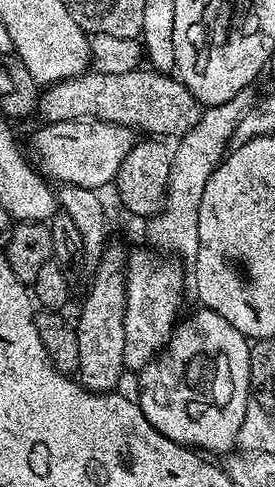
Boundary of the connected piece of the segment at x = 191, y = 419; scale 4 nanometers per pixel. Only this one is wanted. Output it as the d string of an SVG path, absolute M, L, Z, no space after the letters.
M198 310L195 316L181 321L170 335L165 348L141 369L138 380L136 403L142 409L144 418L152 422L160 434L172 442L185 444L188 448L201 450L203 453L222 452L230 454L238 444L240 426L244 426L244 414L252 403L250 390L250 345L251 341L232 326L224 322L220 314L209 310Z

